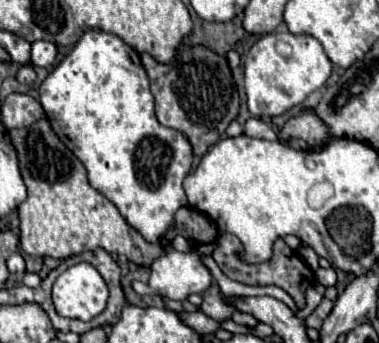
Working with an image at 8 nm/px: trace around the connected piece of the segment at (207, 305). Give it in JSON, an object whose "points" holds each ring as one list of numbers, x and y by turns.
{"points":[[208,288,203,297,203,302,200,309,209,317,218,322,231,318,232,313,236,310,235,307,228,301,224,301,222,295,210,294]]}

